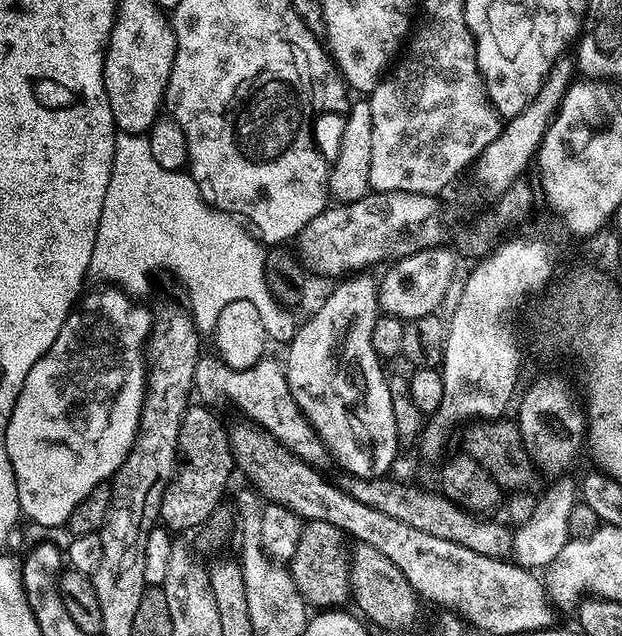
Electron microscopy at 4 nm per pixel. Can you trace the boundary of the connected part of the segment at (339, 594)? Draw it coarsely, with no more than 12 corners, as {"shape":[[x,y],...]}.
{"shape":[[306,522],[289,563],[308,606],[343,607],[351,597],[345,535]]}

